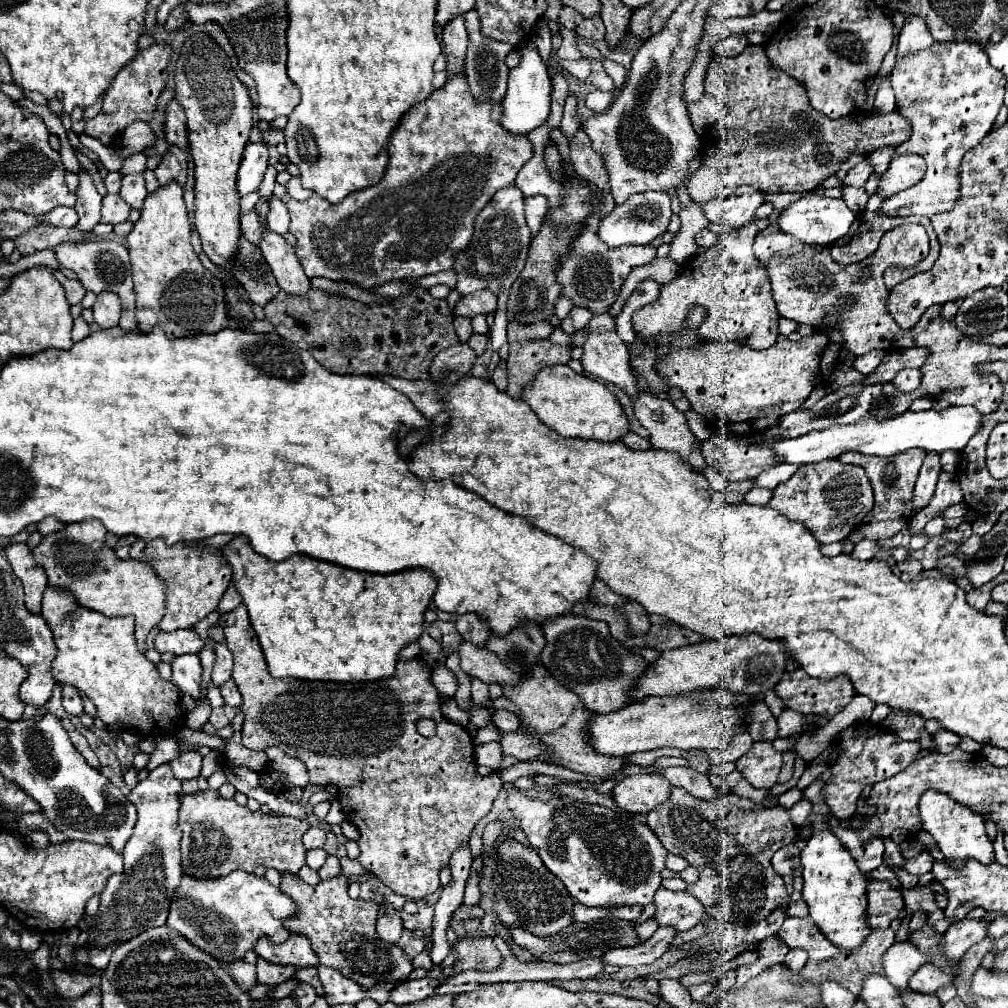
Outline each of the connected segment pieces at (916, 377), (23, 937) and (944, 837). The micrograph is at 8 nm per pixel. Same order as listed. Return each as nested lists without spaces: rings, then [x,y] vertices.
[[[906,368],[906,370],[902,370],[902,372],[896,374],[896,378],[892,380],[892,384],[894,384],[898,390],[902,390],[902,392],[914,392],[914,390],[920,386],[920,378],[922,378],[920,370],[916,370],[916,368]]]
[[[24,928],[24,930],[20,932],[20,948],[22,948],[22,950],[32,952],[32,950],[36,950],[36,948],[40,946],[40,942],[42,942],[42,938],[40,938],[40,934],[36,934],[36,932],[32,932],[32,930],[28,930],[28,928]]]
[[[926,790],[920,796],[918,808],[920,808],[922,828],[926,832],[930,832],[932,838],[938,842],[944,858],[952,858],[952,862],[956,866],[962,866],[964,860],[968,860],[968,858],[974,858],[982,864],[994,862],[994,846],[986,834],[984,818],[978,812],[970,812],[970,808],[966,808],[964,804],[952,800],[950,796],[942,794],[938,790]]]

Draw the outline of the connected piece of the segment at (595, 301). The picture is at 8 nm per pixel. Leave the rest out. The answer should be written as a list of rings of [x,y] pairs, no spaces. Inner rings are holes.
[[[582,226],[578,238],[572,244],[570,256],[562,258],[562,268],[558,274],[558,280],[564,284],[562,294],[568,296],[574,306],[588,308],[592,314],[608,312],[614,300],[618,298],[618,290],[622,288],[626,276],[632,272],[632,268],[652,262],[656,256],[656,248],[642,246],[642,248],[606,248],[602,240],[598,240],[598,234],[592,234],[586,226]]]

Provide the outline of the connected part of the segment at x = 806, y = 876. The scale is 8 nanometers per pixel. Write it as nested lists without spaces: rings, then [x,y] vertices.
[[[814,780],[808,788],[802,790],[802,798],[812,804],[810,812],[810,828],[812,836],[806,840],[806,846],[800,854],[802,860],[802,880],[804,880],[804,894],[810,908],[810,916],[820,932],[832,940],[836,946],[854,950],[858,948],[864,938],[870,934],[866,928],[866,878],[858,874],[858,866],[850,856],[848,848],[840,844],[840,840],[830,830],[828,820],[828,804],[824,796],[822,780]]]

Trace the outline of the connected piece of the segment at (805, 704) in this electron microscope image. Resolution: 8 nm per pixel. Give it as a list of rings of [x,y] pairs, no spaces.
[[[802,668],[796,672],[786,672],[774,692],[784,700],[784,706],[790,710],[796,710],[800,714],[824,714],[824,716],[834,716],[838,714],[846,704],[850,704],[852,696],[855,696],[856,690],[850,682],[848,676],[836,676],[832,680],[822,680],[822,678],[812,678]]]

